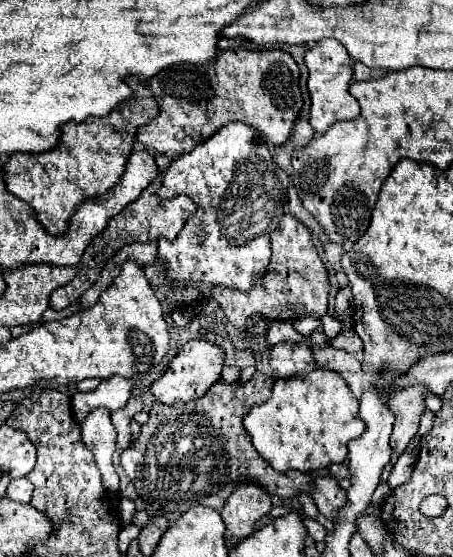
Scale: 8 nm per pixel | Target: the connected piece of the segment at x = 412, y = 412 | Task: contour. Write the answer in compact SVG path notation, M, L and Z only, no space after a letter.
M411 385L405 389L399 389L393 393L389 407L395 413L395 425L391 433L391 449L397 453L403 453L411 441L411 437L419 429L419 419L425 413L425 397L427 397L425 385Z

